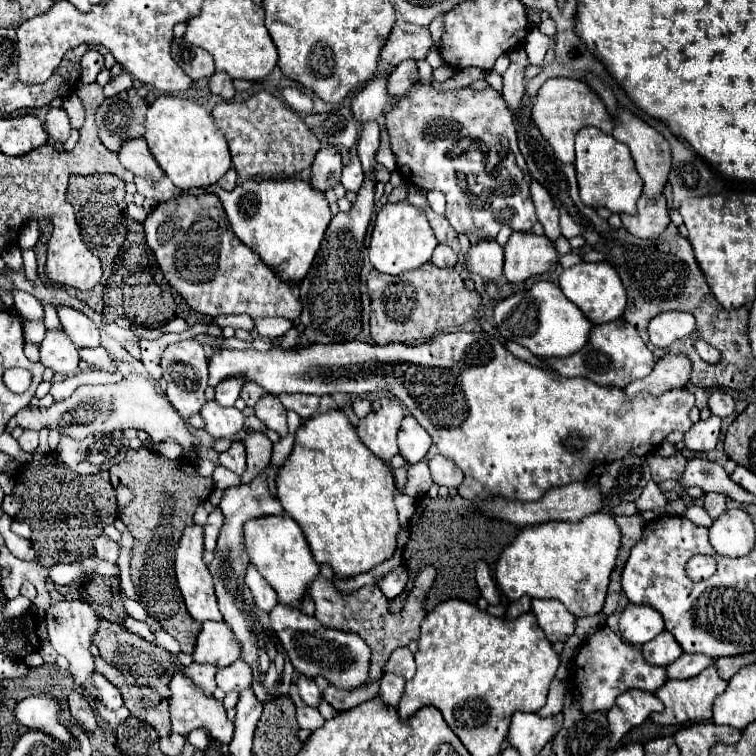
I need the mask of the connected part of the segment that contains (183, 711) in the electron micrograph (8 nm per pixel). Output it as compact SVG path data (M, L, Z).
M175 674L171 680L171 698L169 698L169 714L171 714L171 722L173 722L173 732L177 734L189 734L195 728L205 728L213 740L221 742L221 744L231 744L233 738L233 722L227 718L227 712L223 708L223 702L215 700L211 692L203 692L199 690L189 676L185 674Z

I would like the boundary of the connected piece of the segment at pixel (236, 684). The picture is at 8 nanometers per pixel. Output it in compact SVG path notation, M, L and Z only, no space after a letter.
M241 658L225 668L219 668L219 672L217 672L217 686L225 692L247 690L247 688L251 688L251 680L253 680L251 668Z

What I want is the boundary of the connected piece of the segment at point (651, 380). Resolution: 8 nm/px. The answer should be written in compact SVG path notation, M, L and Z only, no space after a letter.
M665 352L657 362L649 376L641 380L633 380L625 386L627 396L637 396L639 392L649 392L653 396L659 396L661 392L667 392L669 388L685 388L689 384L691 374L691 362L687 356Z

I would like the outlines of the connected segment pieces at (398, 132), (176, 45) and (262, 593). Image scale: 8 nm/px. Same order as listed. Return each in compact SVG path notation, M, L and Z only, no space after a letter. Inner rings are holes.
M415 84L397 104L385 114L385 126L391 136L391 146L397 158L399 174L423 190L441 190L447 198L447 220L457 232L469 234L471 242L495 238L503 224L515 232L529 232L537 222L535 206L529 196L527 164L517 148L517 132L507 102L493 88L471 90L459 88L441 92L431 84Z
M173 38L171 56L193 80L211 76L215 72L211 54L207 50L199 48L199 46L193 46L193 44L185 42L183 38Z
M251 562L247 566L245 584L249 586L249 590L251 590L253 598L257 600L259 608L265 608L267 612L271 612L277 606L277 594L273 592L273 588L267 584L267 580L259 574L259 570L255 568L255 564L251 564Z

